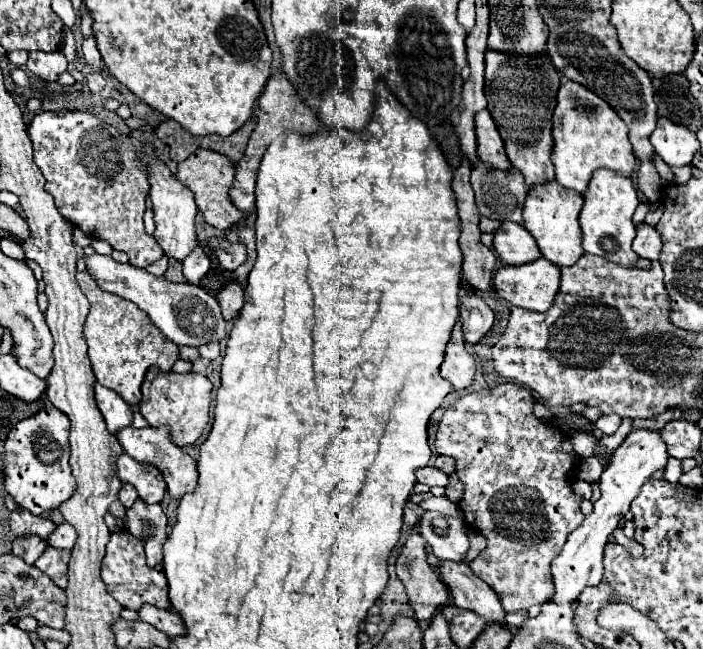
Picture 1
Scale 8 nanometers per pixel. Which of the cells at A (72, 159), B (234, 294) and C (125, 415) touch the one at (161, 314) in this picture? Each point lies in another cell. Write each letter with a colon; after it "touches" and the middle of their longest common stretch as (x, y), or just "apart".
A: touches (136, 266)
B: touches (221, 309)
C: apart

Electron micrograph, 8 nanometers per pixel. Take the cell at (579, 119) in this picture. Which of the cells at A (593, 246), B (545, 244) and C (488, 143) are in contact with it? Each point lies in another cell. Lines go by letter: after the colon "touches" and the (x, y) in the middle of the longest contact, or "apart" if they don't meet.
A: touches (605, 168)
B: touches (567, 188)
C: apart

